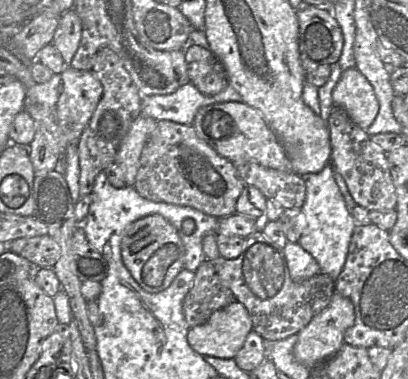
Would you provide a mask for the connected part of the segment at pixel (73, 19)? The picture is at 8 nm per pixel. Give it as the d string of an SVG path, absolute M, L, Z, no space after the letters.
M74 8L64 12L59 19L53 36L53 45L60 52L66 65L70 65L80 40L82 26Z

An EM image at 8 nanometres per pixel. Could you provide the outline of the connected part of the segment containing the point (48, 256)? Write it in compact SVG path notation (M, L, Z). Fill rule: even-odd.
M49 235L23 237L8 243L7 251L27 259L40 268L52 268L61 255L59 244Z

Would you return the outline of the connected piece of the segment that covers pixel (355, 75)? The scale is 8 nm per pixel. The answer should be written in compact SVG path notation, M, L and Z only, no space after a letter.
M356 67L341 73L332 91L332 99L333 104L344 109L364 131L371 126L379 110L373 87Z

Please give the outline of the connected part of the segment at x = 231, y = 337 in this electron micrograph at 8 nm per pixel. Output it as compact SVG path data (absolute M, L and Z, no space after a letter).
M235 300L226 307L212 313L203 324L189 328L187 342L201 356L233 359L250 331L252 331L251 318L244 305Z

